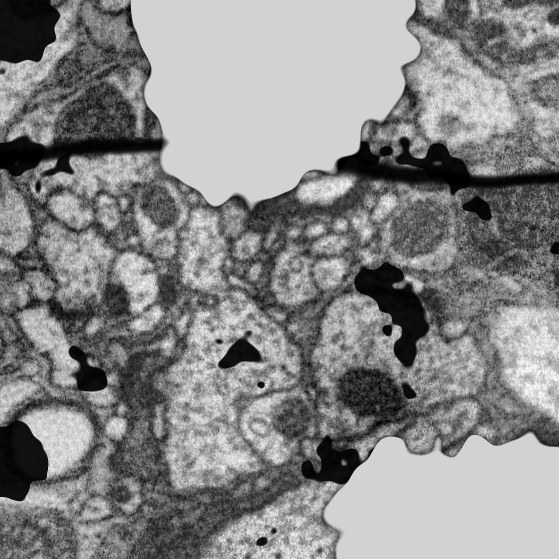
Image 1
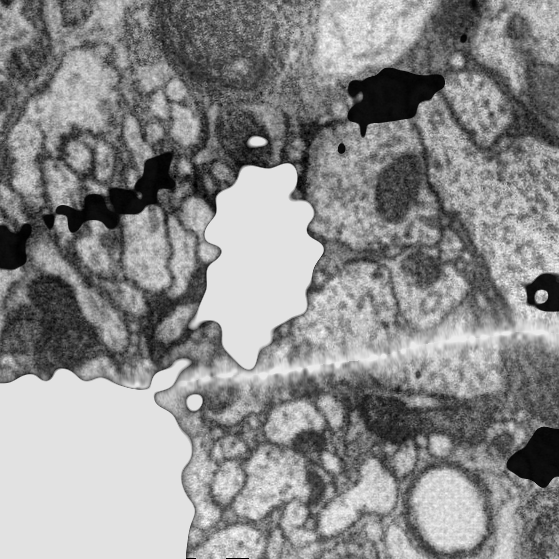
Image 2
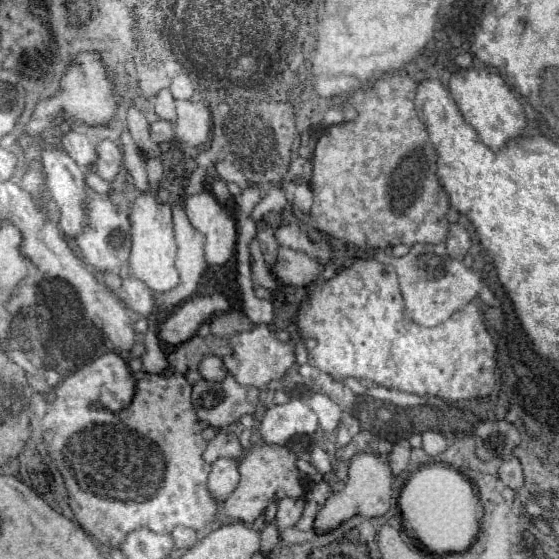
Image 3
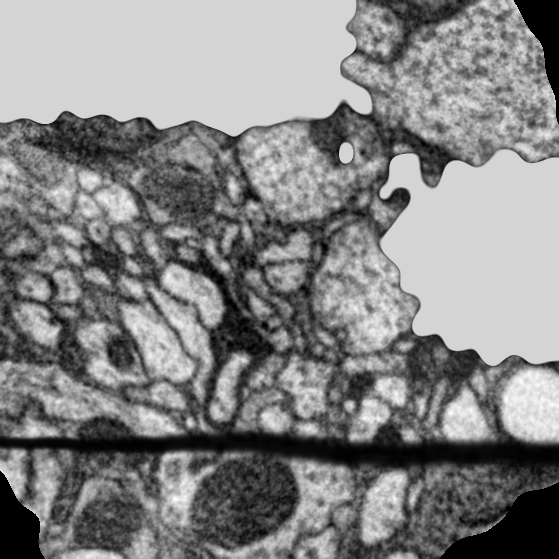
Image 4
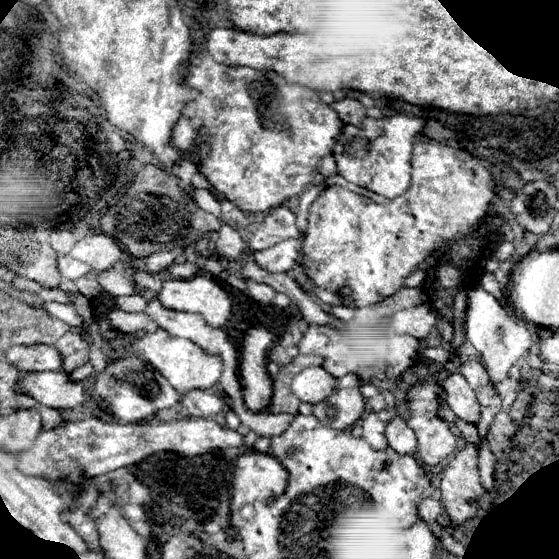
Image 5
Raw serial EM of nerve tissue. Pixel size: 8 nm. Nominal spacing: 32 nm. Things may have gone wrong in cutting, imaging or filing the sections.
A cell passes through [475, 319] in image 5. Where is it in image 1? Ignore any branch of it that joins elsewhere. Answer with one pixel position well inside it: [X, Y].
[43, 328]

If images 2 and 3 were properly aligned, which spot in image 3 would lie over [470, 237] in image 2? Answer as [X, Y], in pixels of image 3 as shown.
[477, 236]

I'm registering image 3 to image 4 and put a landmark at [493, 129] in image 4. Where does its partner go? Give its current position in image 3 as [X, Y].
[546, 264]

